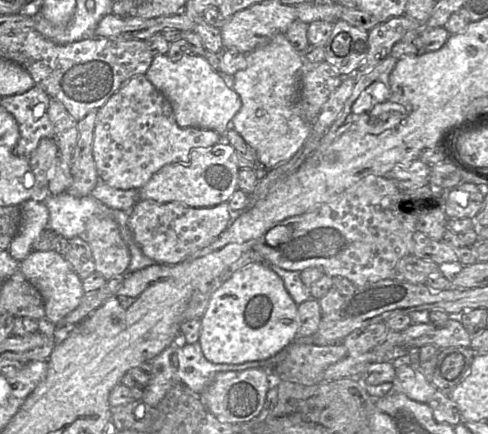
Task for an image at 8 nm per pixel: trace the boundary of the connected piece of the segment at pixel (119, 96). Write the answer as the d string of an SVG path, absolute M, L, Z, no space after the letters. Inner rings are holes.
M143 75L132 77L97 110L93 158L98 175L117 189L140 189L163 166L187 163L190 153L219 144L221 135L198 127L180 127L169 100Z

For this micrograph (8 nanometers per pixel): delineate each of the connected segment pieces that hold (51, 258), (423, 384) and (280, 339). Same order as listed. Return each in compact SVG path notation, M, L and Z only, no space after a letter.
M32 250L20 262L19 270L40 292L44 300L45 316L55 325L79 305L85 293L82 287L82 279L74 271L65 257L55 250Z
M402 365L396 368L392 388L411 400L421 403L427 403L437 391L437 388L431 382L410 365Z
M252 263L237 270L211 293L201 317L198 342L203 355L215 364L242 364L271 358L298 338L297 307L281 277L267 263Z

